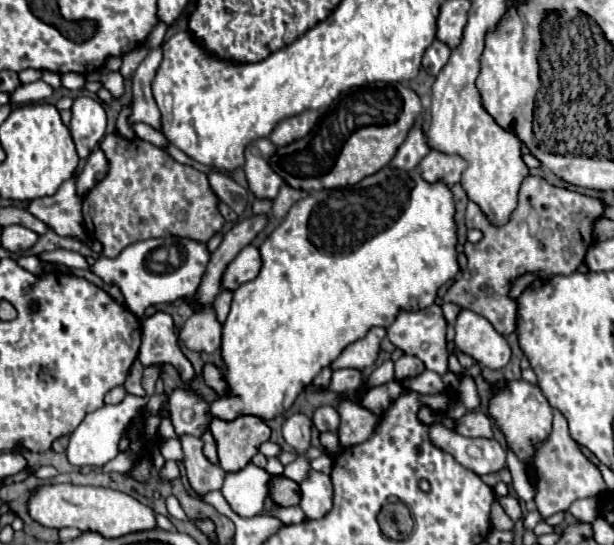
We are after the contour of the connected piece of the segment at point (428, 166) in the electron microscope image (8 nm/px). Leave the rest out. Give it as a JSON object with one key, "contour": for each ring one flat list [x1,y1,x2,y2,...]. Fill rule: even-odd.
{"contour":[[429,151,427,157,421,159,419,171,427,183,445,183,453,187,461,179,461,171,465,169,465,161,457,155,445,155,439,151]]}

